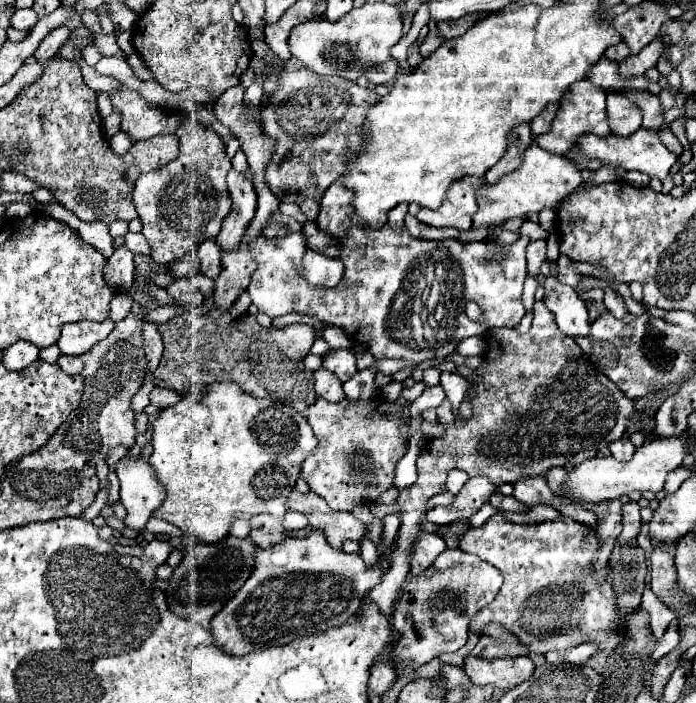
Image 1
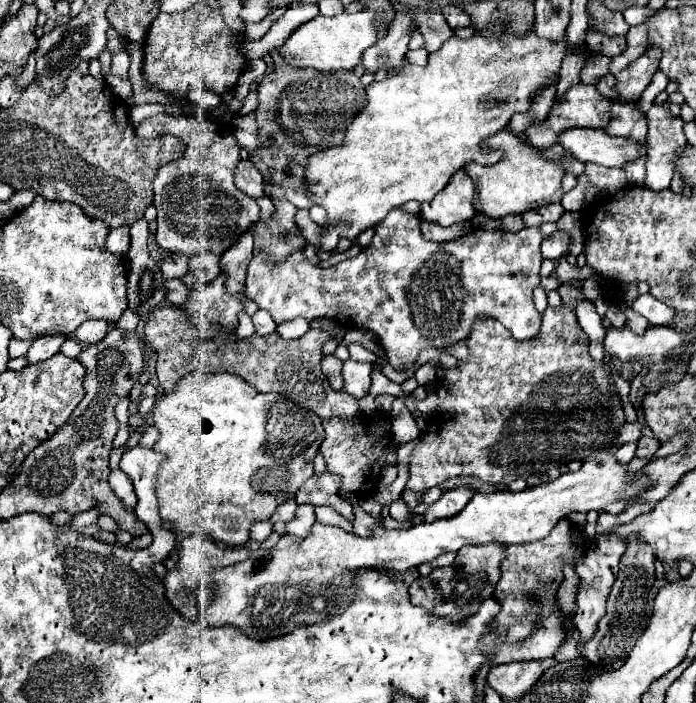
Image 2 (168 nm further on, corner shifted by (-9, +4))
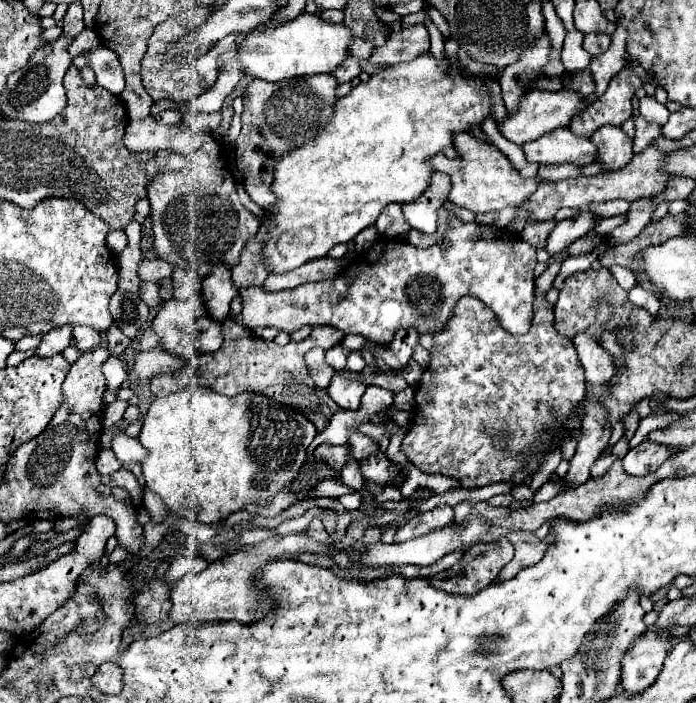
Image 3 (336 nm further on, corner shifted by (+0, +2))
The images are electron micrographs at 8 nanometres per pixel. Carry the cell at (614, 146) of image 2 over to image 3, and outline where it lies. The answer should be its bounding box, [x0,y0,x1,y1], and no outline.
[523,128,597,166]

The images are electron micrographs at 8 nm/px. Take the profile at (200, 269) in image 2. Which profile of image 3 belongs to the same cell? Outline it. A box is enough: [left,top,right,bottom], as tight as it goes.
[171,268,203,300]

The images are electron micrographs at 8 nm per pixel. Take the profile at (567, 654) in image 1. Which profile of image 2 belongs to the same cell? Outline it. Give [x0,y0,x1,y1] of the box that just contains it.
[574,534,626,646]

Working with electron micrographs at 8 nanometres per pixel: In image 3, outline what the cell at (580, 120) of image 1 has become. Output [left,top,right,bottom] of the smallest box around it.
[499,90,587,144]

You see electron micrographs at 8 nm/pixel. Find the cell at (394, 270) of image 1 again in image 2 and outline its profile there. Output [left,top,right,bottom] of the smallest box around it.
[244,208,544,372]

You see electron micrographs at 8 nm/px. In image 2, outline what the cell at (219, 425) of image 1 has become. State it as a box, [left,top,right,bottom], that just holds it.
[152,372,324,546]

